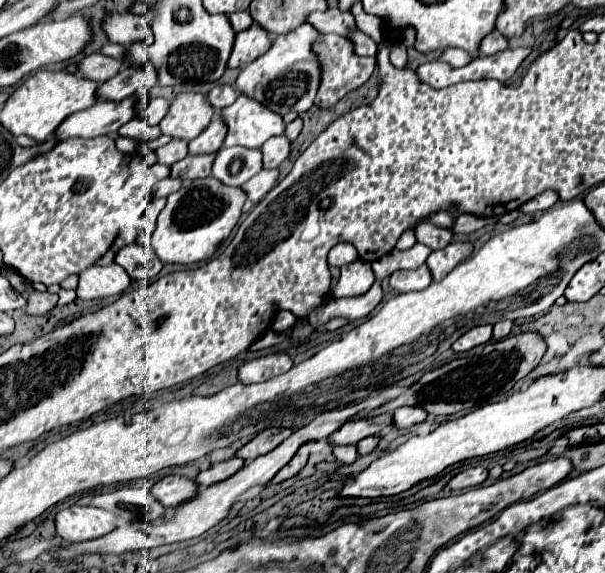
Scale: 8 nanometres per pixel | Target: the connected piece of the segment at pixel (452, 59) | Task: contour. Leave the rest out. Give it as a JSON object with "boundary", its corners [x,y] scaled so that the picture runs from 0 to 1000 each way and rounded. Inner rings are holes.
{"boundary":[[[734,84],[724,105],[737,108],[737,112],[747,112],[750,119],[757,119],[757,115],[767,115],[767,112],[774,112],[774,108],[777,108],[774,94],[770,94],[764,84]]]}

